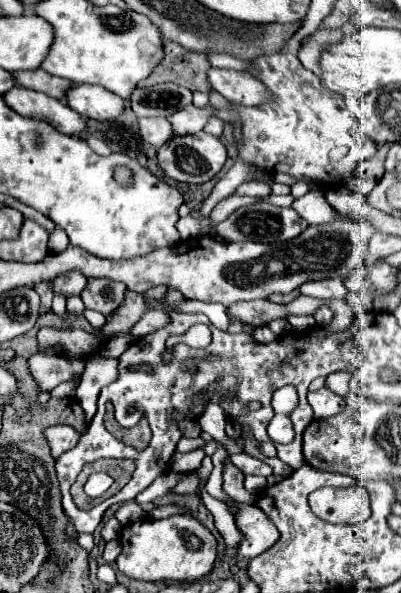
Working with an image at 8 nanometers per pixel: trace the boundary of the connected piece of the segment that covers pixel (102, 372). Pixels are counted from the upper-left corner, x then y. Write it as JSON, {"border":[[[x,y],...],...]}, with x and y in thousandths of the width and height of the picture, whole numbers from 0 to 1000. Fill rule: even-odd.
{"border":[[[234,599],[224,609],[214,609],[214,622],[200,636],[200,649],[190,656],[190,669],[209,690],[209,707],[214,707],[214,720],[229,710],[229,703],[239,700],[239,673],[244,663],[259,649],[269,649],[274,642],[289,639],[294,626],[289,626],[294,605],[259,605],[249,599]]]}

